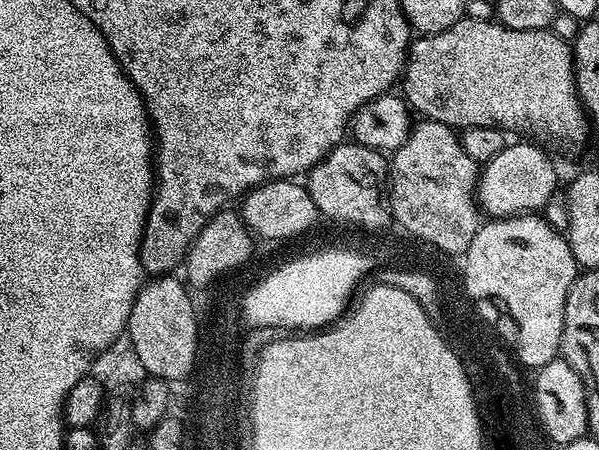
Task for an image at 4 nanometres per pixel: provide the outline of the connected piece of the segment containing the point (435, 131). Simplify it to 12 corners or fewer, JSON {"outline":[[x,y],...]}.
{"outline":[[421,120],[391,158],[392,217],[461,256],[479,163]]}

